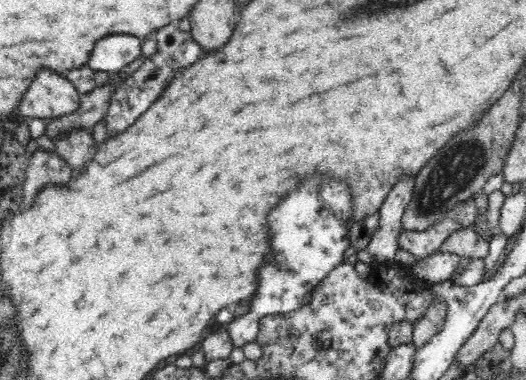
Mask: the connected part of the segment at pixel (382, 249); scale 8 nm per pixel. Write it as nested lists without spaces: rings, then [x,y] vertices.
[[[415,175],[401,177],[378,210],[379,228],[375,230],[365,250],[379,262],[393,260],[397,250],[400,249],[398,236],[403,230],[402,216],[411,202],[413,186]]]

